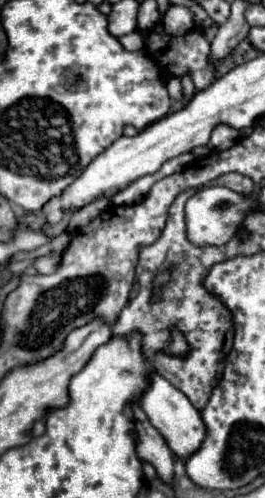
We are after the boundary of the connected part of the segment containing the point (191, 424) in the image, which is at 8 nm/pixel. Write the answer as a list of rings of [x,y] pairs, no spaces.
[[[152,375],[152,385],[148,387],[148,397],[140,397],[140,407],[148,415],[150,423],[160,431],[160,435],[166,439],[168,447],[176,453],[180,459],[188,459],[198,451],[202,445],[202,439],[206,439],[206,425],[202,423],[200,411],[188,401],[188,397],[178,391],[174,385],[170,385],[164,377]]]

